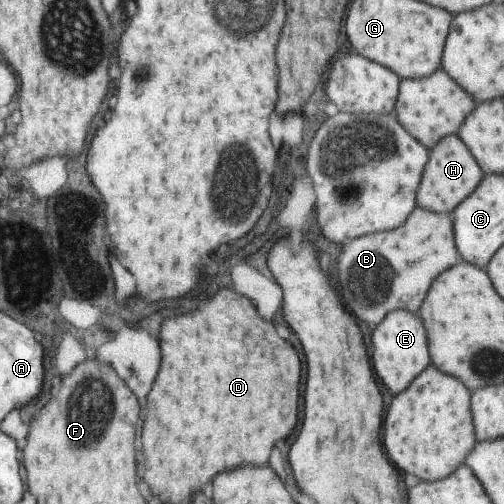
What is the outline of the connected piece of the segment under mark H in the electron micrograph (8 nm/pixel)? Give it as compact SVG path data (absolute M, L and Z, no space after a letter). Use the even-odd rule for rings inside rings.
M456 135L444 137L432 150L426 170L422 174L420 188L417 190L417 206L434 213L444 212L452 215L457 206L478 188L486 174L474 160L468 147Z

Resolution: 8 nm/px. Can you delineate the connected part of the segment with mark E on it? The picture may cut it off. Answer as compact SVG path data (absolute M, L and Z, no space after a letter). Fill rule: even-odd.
M409 311L390 314L390 318L382 322L380 330L372 332L370 342L374 350L374 366L380 362L378 364L380 382L390 390L392 396L404 392L410 386L410 382L416 376L420 376L431 364L427 332L419 314L418 318Z

